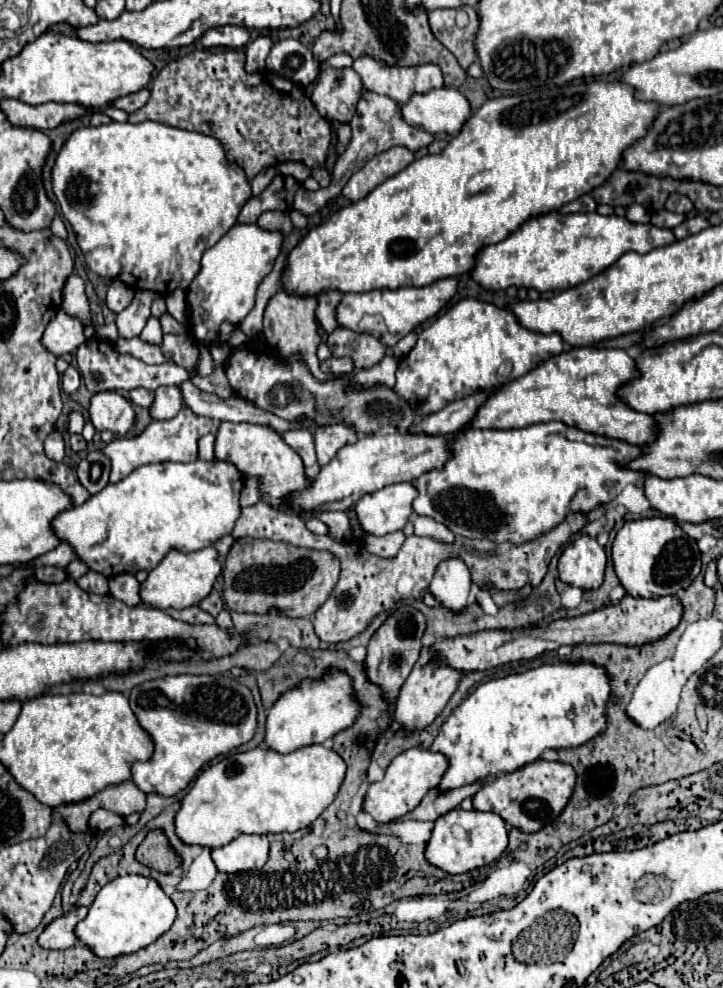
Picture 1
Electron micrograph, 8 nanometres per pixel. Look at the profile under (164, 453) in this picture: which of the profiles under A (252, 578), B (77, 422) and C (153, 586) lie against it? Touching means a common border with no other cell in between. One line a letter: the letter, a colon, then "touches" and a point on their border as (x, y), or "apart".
A: apart
B: apart
C: apart

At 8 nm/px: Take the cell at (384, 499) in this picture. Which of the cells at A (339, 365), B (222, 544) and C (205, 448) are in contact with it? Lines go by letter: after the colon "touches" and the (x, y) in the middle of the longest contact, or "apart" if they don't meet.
A: apart
B: apart
C: apart

